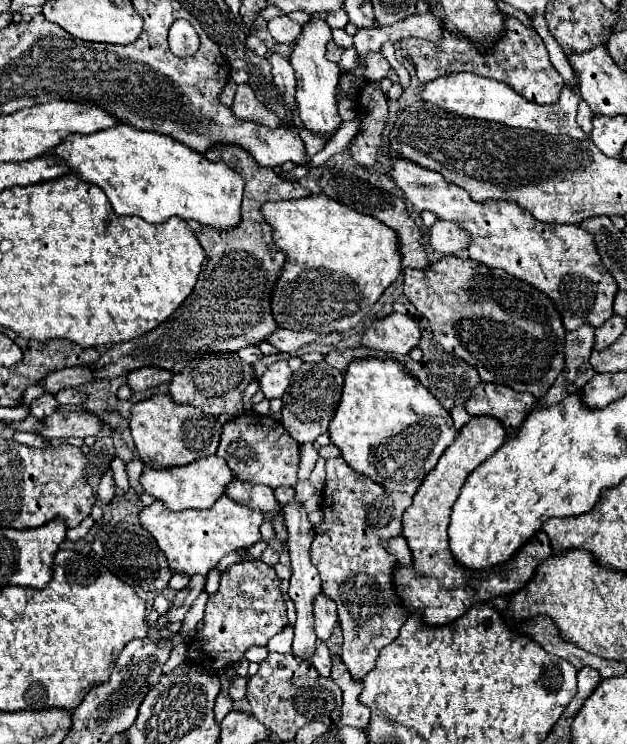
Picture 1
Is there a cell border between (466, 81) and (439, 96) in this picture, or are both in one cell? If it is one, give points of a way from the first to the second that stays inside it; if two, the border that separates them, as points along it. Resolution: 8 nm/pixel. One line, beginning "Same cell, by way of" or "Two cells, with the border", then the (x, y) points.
Same cell, by way of (452, 87)

